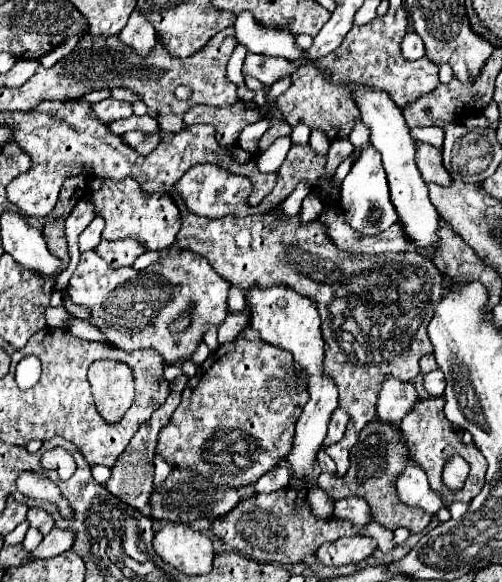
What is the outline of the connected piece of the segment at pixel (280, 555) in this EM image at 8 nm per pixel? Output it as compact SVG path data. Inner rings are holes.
M280 489L274 493L256 493L250 497L242 497L238 505L224 517L212 519L212 531L232 549L244 553L244 557L262 561L262 563L302 563L306 555L314 555L316 549L326 541L336 541L344 535L368 535L378 541L382 553L390 553L394 549L394 533L376 521L366 527L366 531L358 531L358 527L350 527L350 523L338 523L336 519L322 521L310 515L308 509L294 511L294 491Z

